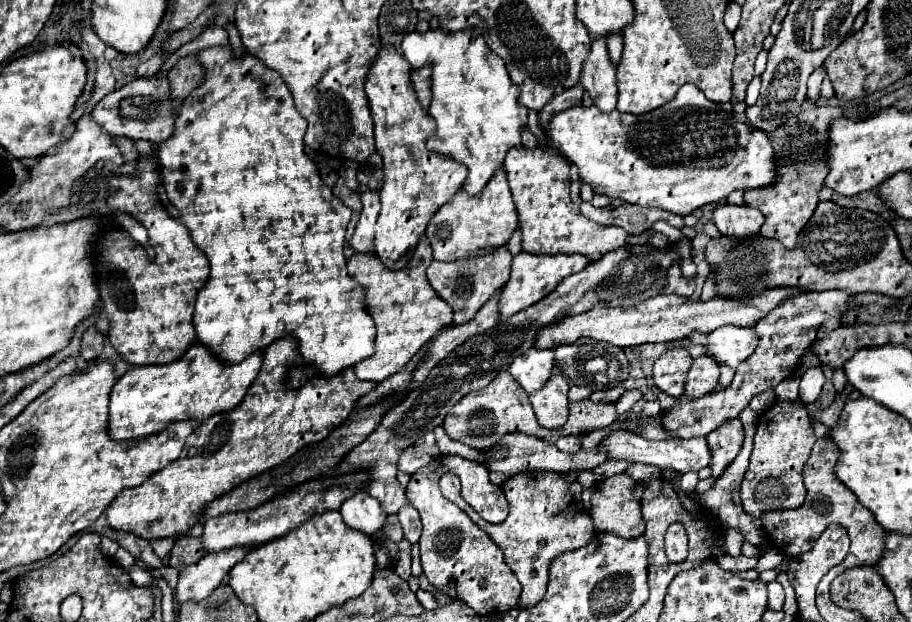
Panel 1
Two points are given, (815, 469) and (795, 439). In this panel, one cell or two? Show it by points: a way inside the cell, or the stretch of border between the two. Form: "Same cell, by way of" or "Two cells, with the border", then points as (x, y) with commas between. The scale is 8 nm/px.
Two cells, with the border (761, 518), (763, 513), (793, 510), (804, 504), (807, 490), (802, 476), (803, 469), (817, 440)

